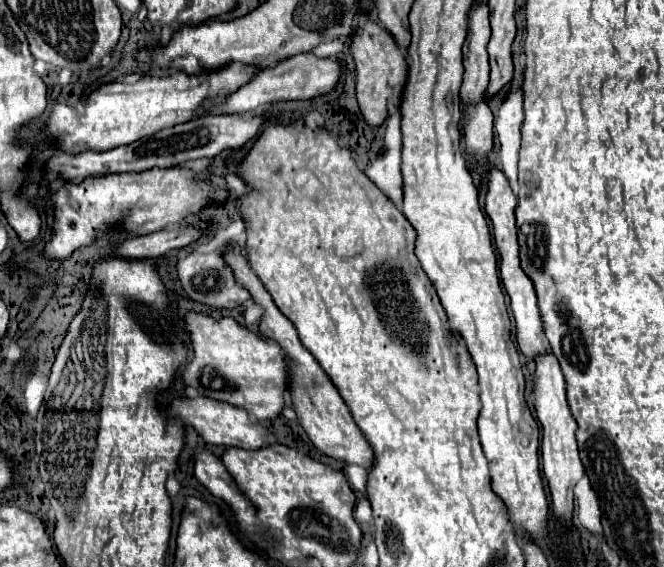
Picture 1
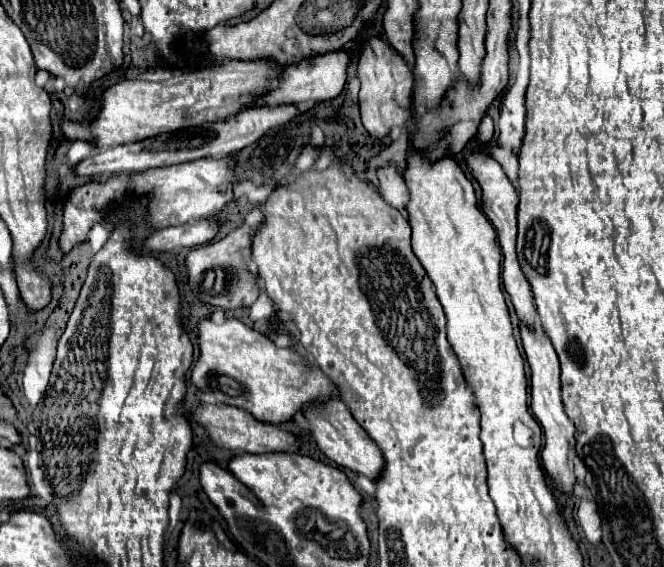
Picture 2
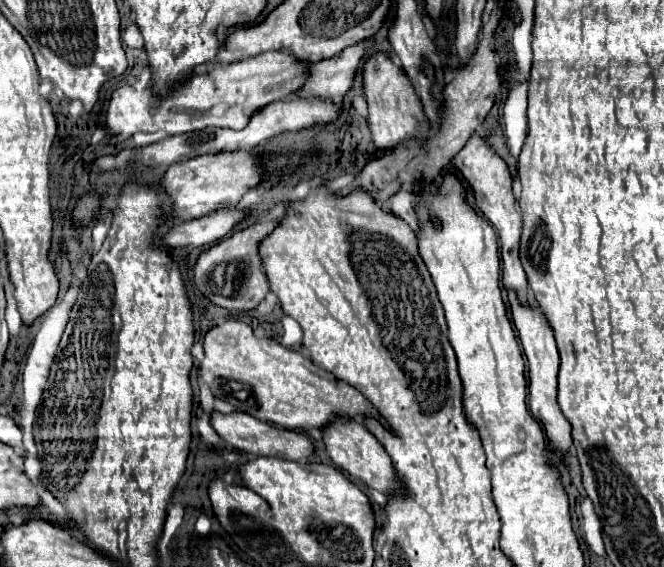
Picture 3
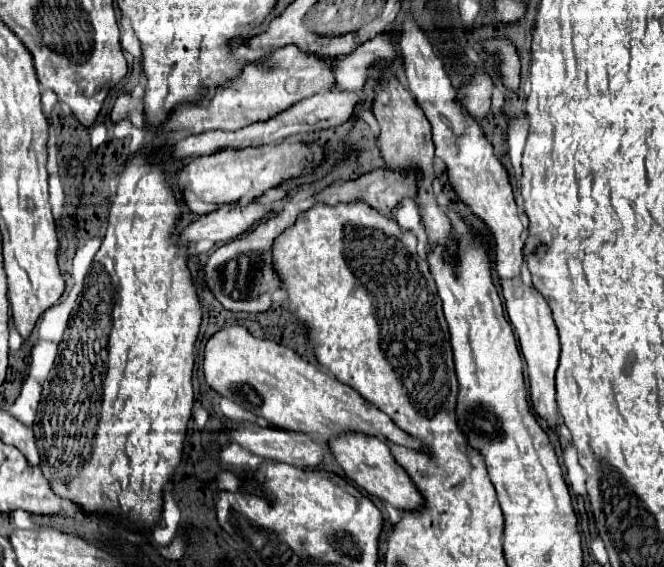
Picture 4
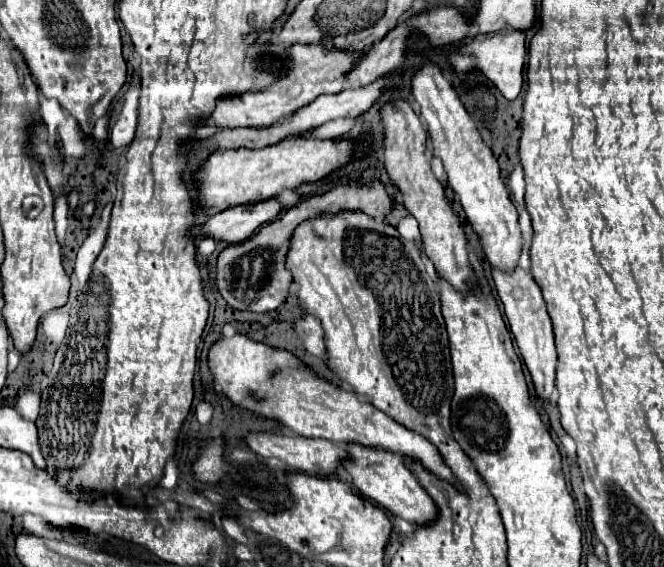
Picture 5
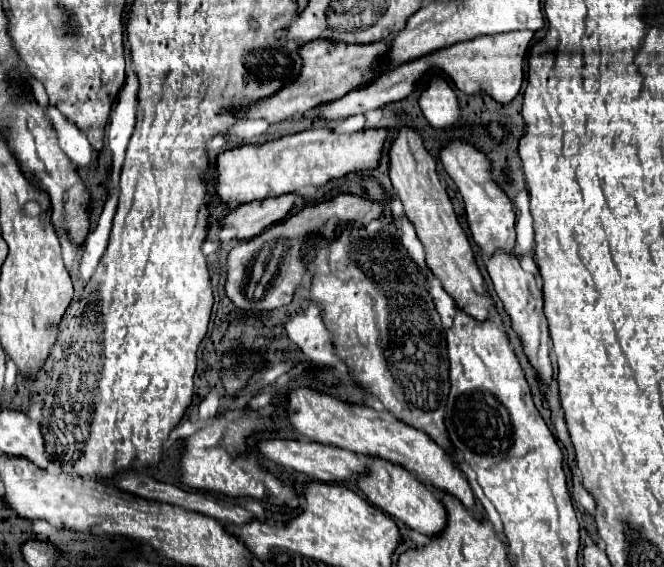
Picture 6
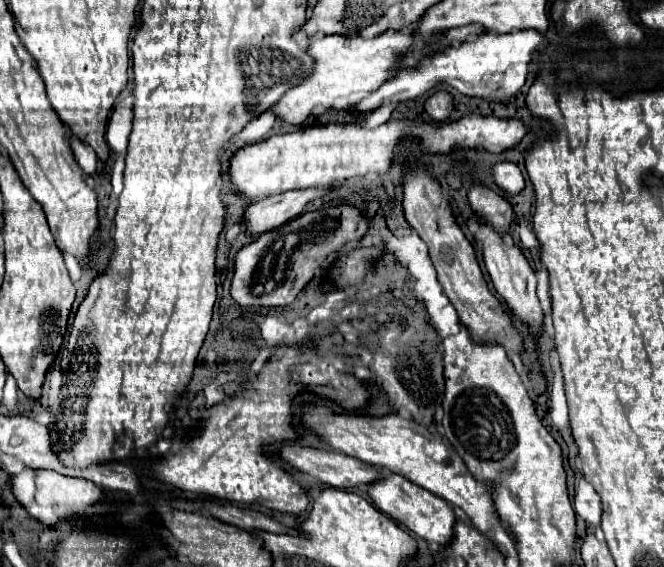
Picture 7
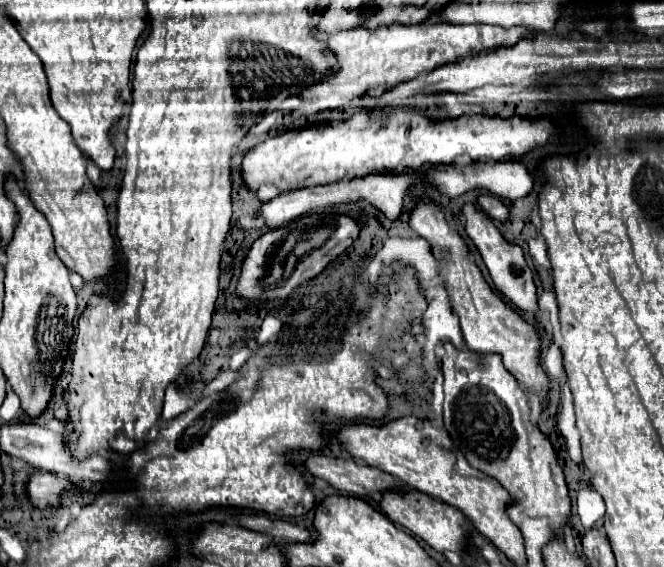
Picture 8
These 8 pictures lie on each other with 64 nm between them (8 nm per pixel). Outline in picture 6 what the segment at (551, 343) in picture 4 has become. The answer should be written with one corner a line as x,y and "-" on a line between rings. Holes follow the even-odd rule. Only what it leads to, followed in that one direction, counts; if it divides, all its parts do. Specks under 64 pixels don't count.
494,254
494,258
490,258
486,262
486,268
492,278
494,290
512,320
512,330
516,332
516,336
522,342
526,358
530,360
532,368
536,370
538,380
550,386
552,376
554,376
552,360
550,360
550,332
548,332
548,320
542,312
542,292
536,286
534,276
528,274
526,270
522,270
522,266
514,254

